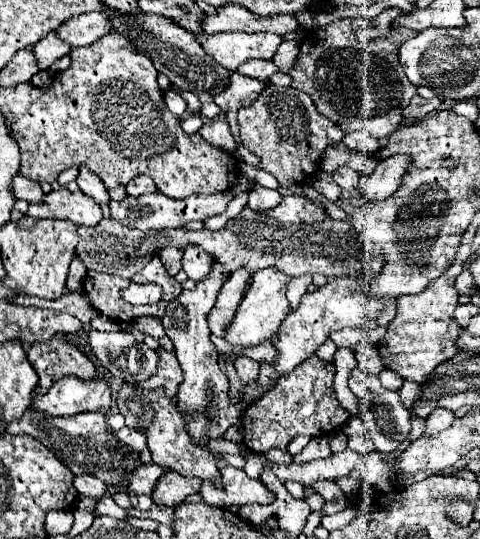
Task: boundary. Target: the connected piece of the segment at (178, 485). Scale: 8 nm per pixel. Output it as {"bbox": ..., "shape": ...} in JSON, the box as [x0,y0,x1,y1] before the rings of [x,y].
{"bbox":[151,471,201,505],"shape":[[[169,471],[161,477],[151,497],[157,505],[179,505],[187,495],[197,493],[201,483],[199,477],[181,477],[179,473]]]}

